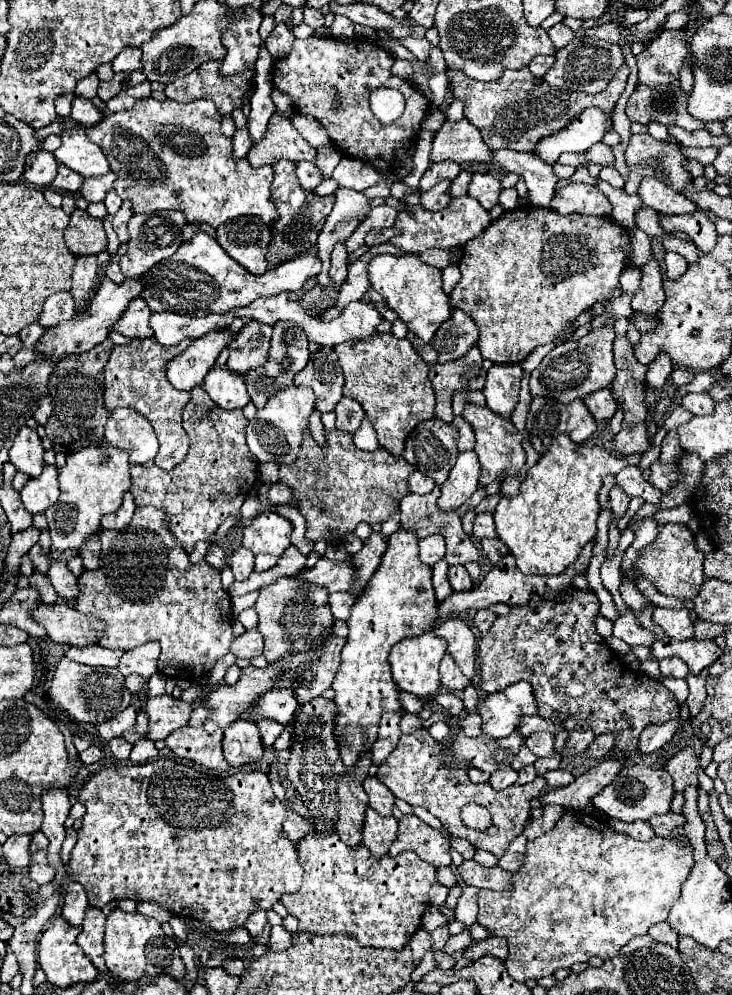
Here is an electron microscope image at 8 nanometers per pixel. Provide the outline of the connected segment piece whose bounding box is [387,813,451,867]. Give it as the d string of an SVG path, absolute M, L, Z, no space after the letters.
M413 813L403 815L397 825L397 837L387 853L389 857L395 857L403 851L415 851L419 857L423 857L423 861L435 867L451 865L451 843L441 831L423 823Z

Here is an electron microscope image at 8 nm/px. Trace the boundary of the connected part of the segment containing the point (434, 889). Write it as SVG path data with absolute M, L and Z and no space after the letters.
M435 883L430 889L429 896L430 902L429 904L433 907L440 907L446 901L447 895L449 894L449 888Z

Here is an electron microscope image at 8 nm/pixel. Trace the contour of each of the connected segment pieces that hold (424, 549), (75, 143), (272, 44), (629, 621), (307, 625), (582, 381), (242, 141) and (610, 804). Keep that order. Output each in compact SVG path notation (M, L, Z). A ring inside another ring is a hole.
M431 535L425 539L419 539L419 559L427 565L437 563L445 557L445 541L439 535Z
M67 129L61 133L61 147L53 153L55 159L83 177L97 177L109 171L109 161L101 147L89 141L83 129Z
M277 23L277 27L273 29L273 33L265 41L265 45L267 45L267 51L271 53L273 61L277 61L277 59L281 59L283 55L287 55L291 51L293 41L295 41L295 37L293 37L291 29L285 23Z
M629 609L625 615L621 615L617 621L615 621L615 627L613 627L613 637L619 637L623 639L627 645L645 645L645 647L651 647L657 637L653 631L647 631L643 629L639 623L637 623L637 617L635 617L635 611Z
M281 577L273 585L259 589L259 599L255 603L255 611L259 615L259 631L265 639L263 655L267 661L275 661L293 653L295 649L303 649L311 637L319 637L327 625L333 625L333 615L327 603L327 591L317 585L305 583L299 577Z
M613 327L591 329L585 337L565 341L557 345L547 357L543 357L541 365L531 371L531 395L533 397L553 397L561 403L571 403L575 399L583 399L593 391L605 389L615 377L613 363Z
M247 127L237 129L235 135L233 135L233 157L235 157L235 159L243 159L243 157L247 155L251 143L253 143L253 139L251 139Z
M633 765L621 769L611 785L607 785L595 799L593 805L605 811L609 817L619 821L637 821L637 819L651 819L653 815L663 815L669 811L673 799L673 779L665 769L651 769L645 765Z

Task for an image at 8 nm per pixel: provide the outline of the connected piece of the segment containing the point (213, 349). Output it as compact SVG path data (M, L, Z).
M229 331L207 333L193 341L181 355L173 357L165 365L169 383L181 391L191 391L195 385L201 385L207 371L215 365L219 353L229 341Z

